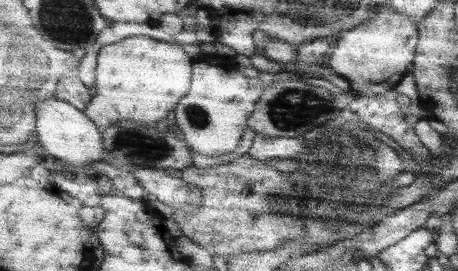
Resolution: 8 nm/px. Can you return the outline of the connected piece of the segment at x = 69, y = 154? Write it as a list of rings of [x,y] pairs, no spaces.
[[[44,97],[38,99],[36,105],[38,111],[38,131],[36,131],[36,141],[54,157],[64,161],[68,167],[82,169],[84,165],[90,165],[94,161],[102,161],[106,153],[104,145],[104,133],[100,127],[94,123],[94,119],[88,117],[86,111],[78,109],[76,105],[62,101],[58,97]]]

